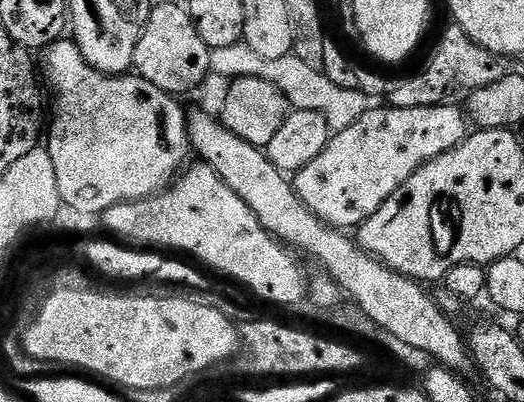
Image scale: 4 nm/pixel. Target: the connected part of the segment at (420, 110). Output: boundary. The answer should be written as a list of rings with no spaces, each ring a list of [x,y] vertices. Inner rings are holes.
[[[383,104],[379,110],[368,108],[356,124],[337,131],[329,144],[303,170],[293,175],[294,191],[304,200],[304,204],[321,222],[339,228],[357,228],[362,222],[376,212],[392,192],[396,192],[424,163],[436,156],[458,146],[468,133],[468,118],[461,109],[450,104],[436,106],[417,106],[400,108]]]

